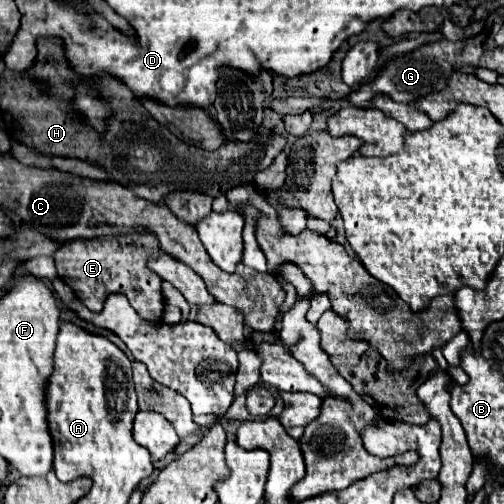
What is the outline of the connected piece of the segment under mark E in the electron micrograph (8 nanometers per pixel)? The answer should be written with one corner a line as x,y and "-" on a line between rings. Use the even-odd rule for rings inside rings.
150,232
132,234
126,238
114,240
74,240
64,242
56,254
56,270
58,276
72,288
72,292
80,298
80,302
92,310
100,312
108,294
124,294
138,316
142,316
150,324
160,324
164,314
164,296
162,296
162,280
154,276
148,268
148,258
158,256
160,244
158,238

